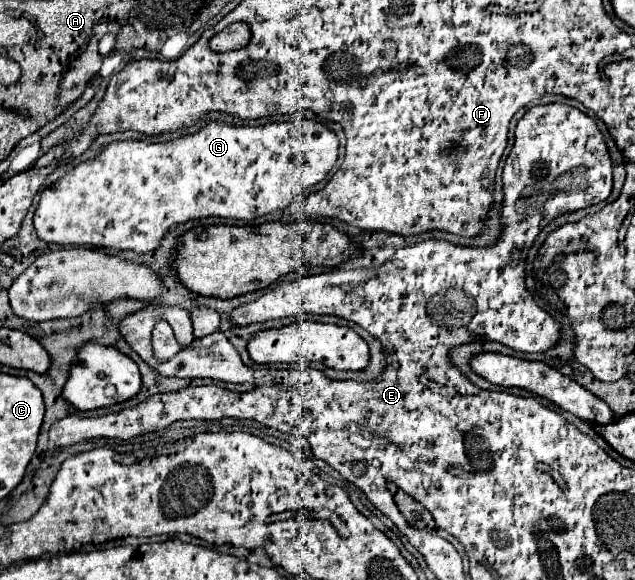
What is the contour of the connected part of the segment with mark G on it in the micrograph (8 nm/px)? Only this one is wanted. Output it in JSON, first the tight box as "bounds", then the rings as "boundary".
{"bounds":[34,119,338,253],"boundary":[[[292,119],[286,123],[268,123],[268,125],[256,125],[256,127],[236,127],[226,125],[222,121],[210,121],[200,131],[192,135],[184,135],[178,141],[166,141],[166,143],[146,143],[146,141],[114,141],[100,149],[100,153],[68,171],[62,179],[58,179],[54,185],[46,187],[40,195],[40,203],[34,211],[34,229],[36,235],[46,243],[58,243],[58,245],[94,245],[114,251],[134,251],[134,253],[148,253],[154,251],[162,239],[162,235],[176,223],[188,221],[188,219],[200,219],[200,217],[232,217],[232,219],[256,219],[260,215],[280,211],[284,209],[298,193],[304,189],[320,183],[326,173],[334,167],[338,159],[338,137],[334,131],[330,131],[326,125],[314,121],[314,119]]]}

